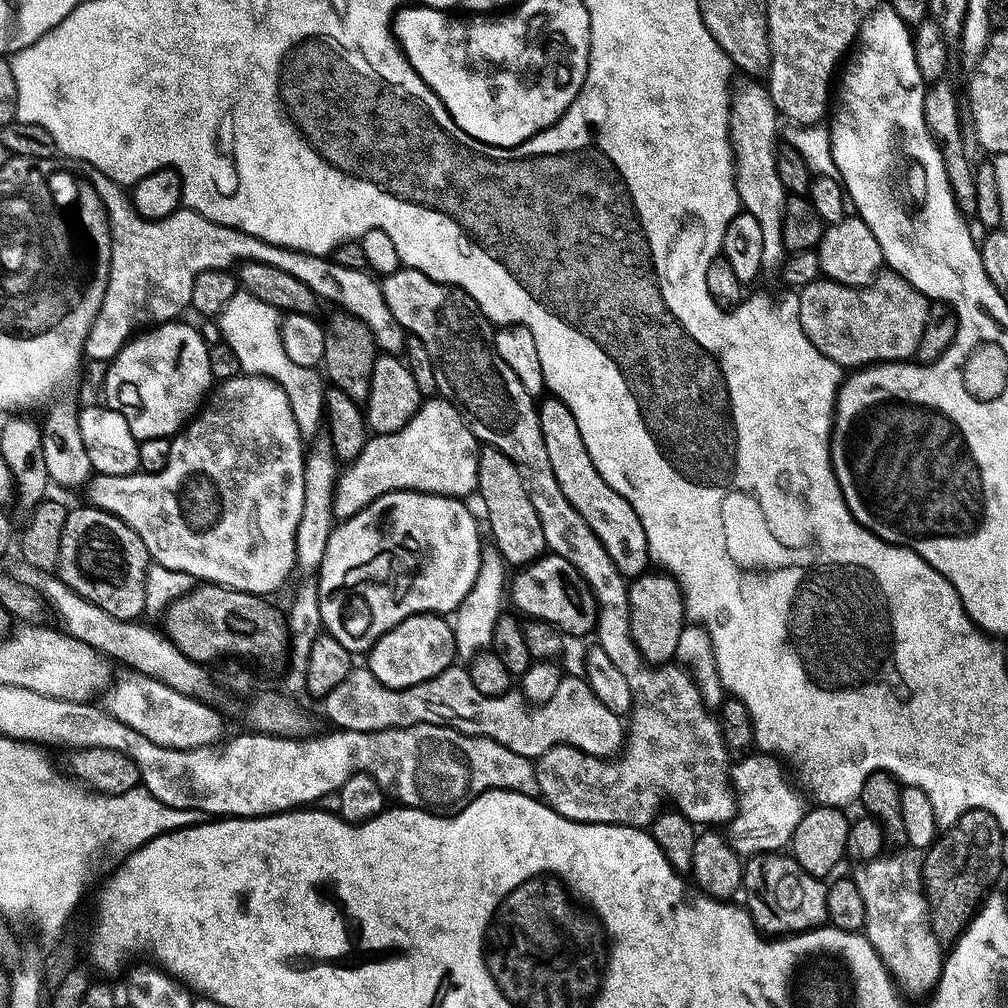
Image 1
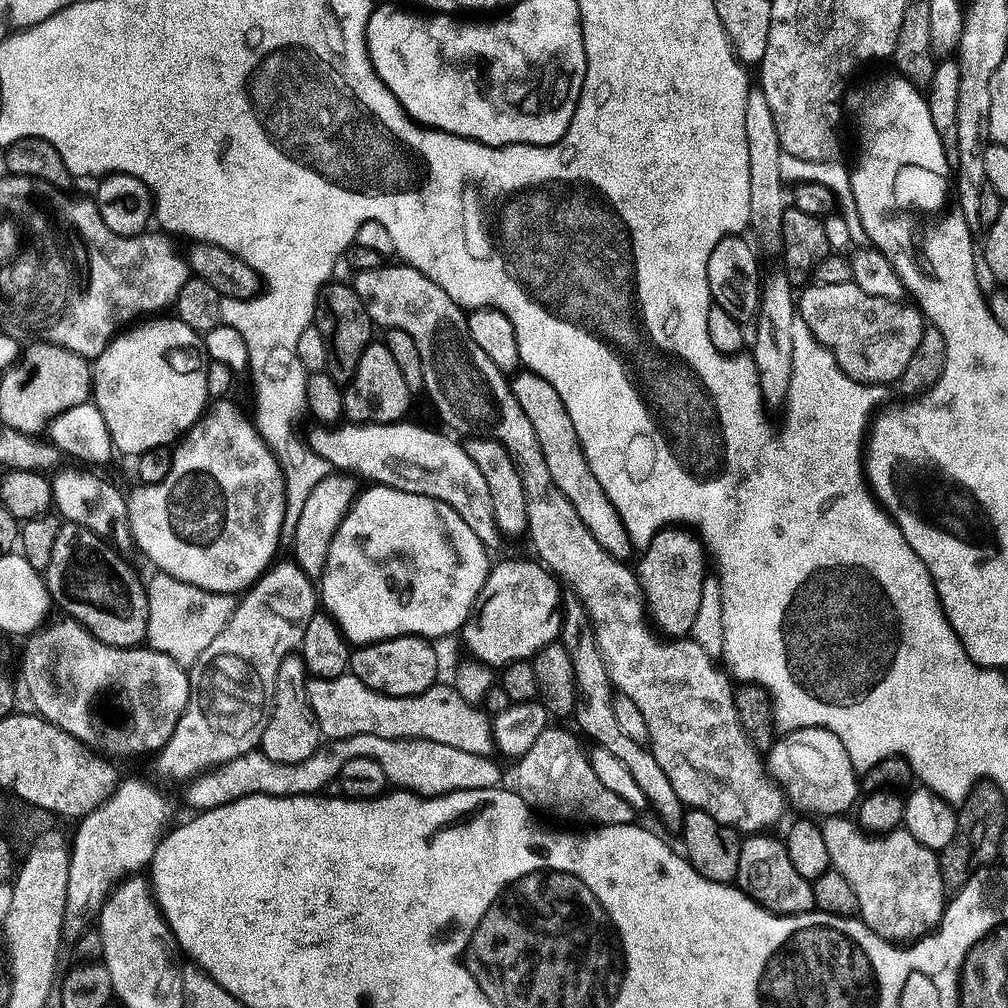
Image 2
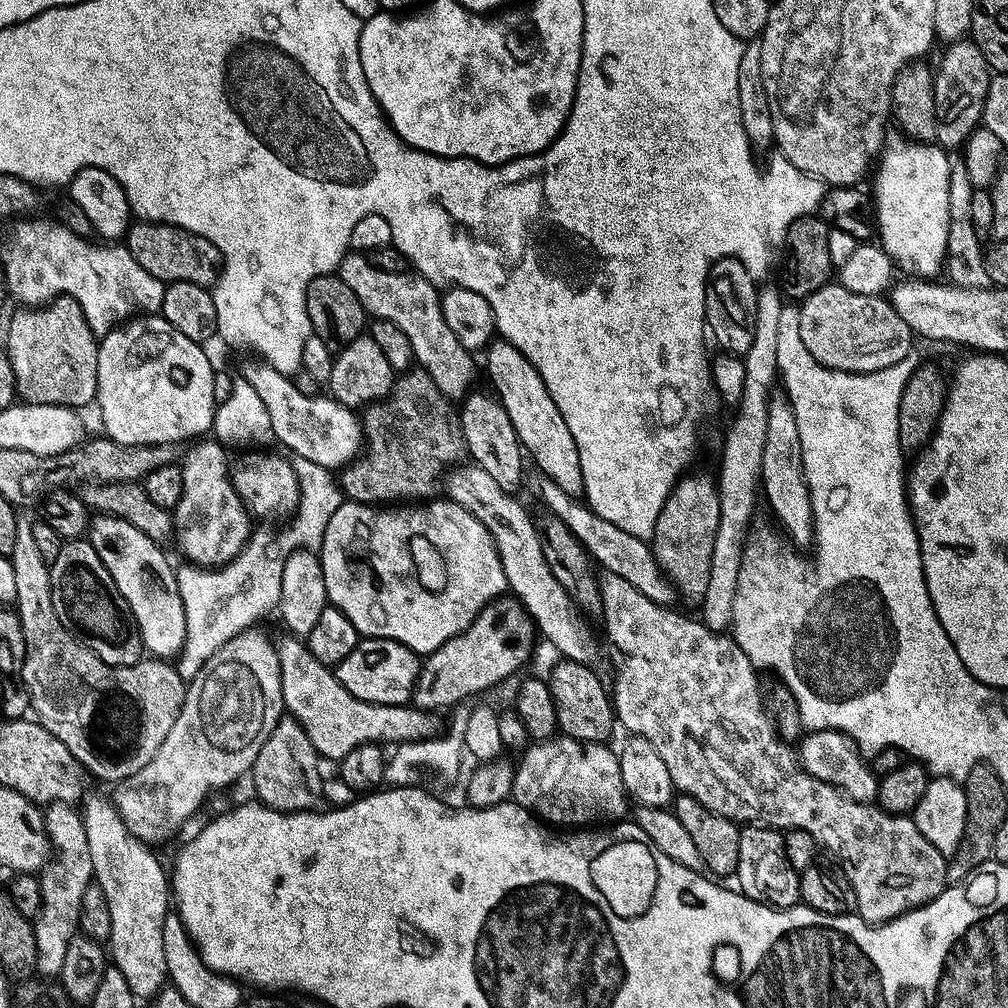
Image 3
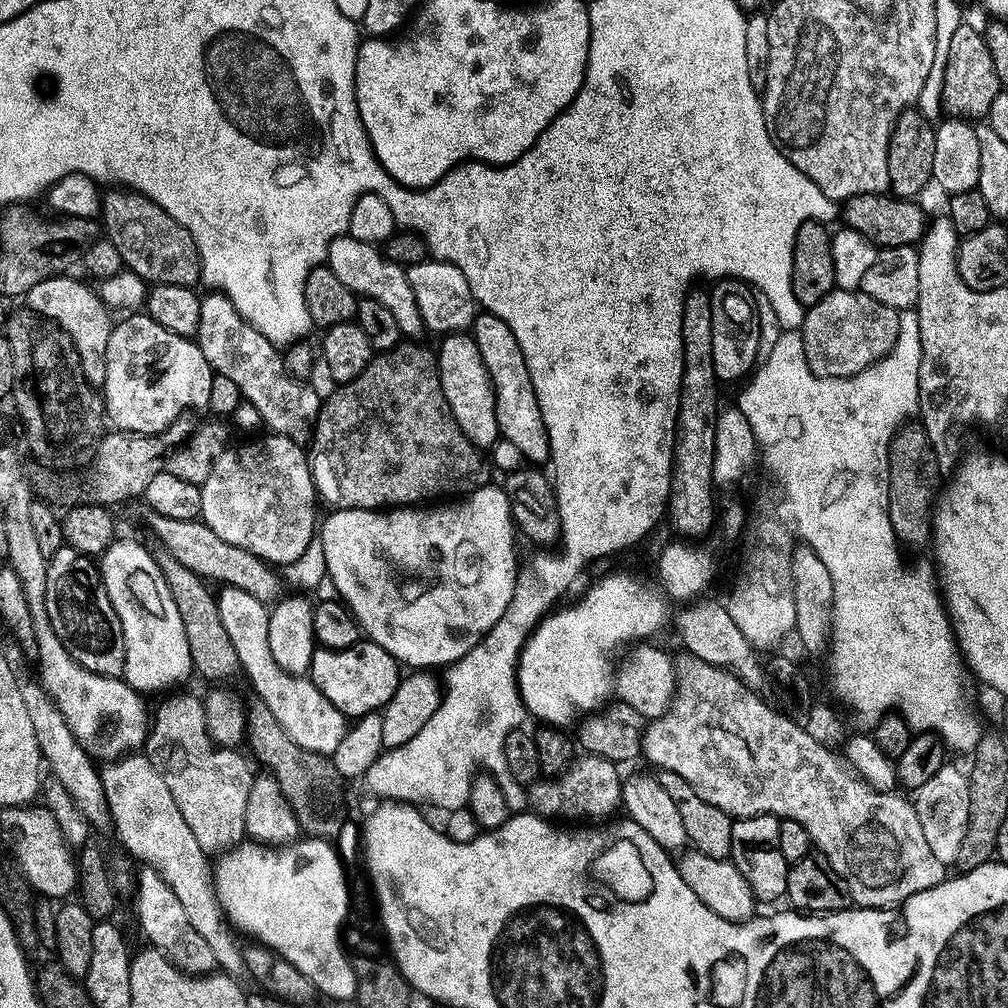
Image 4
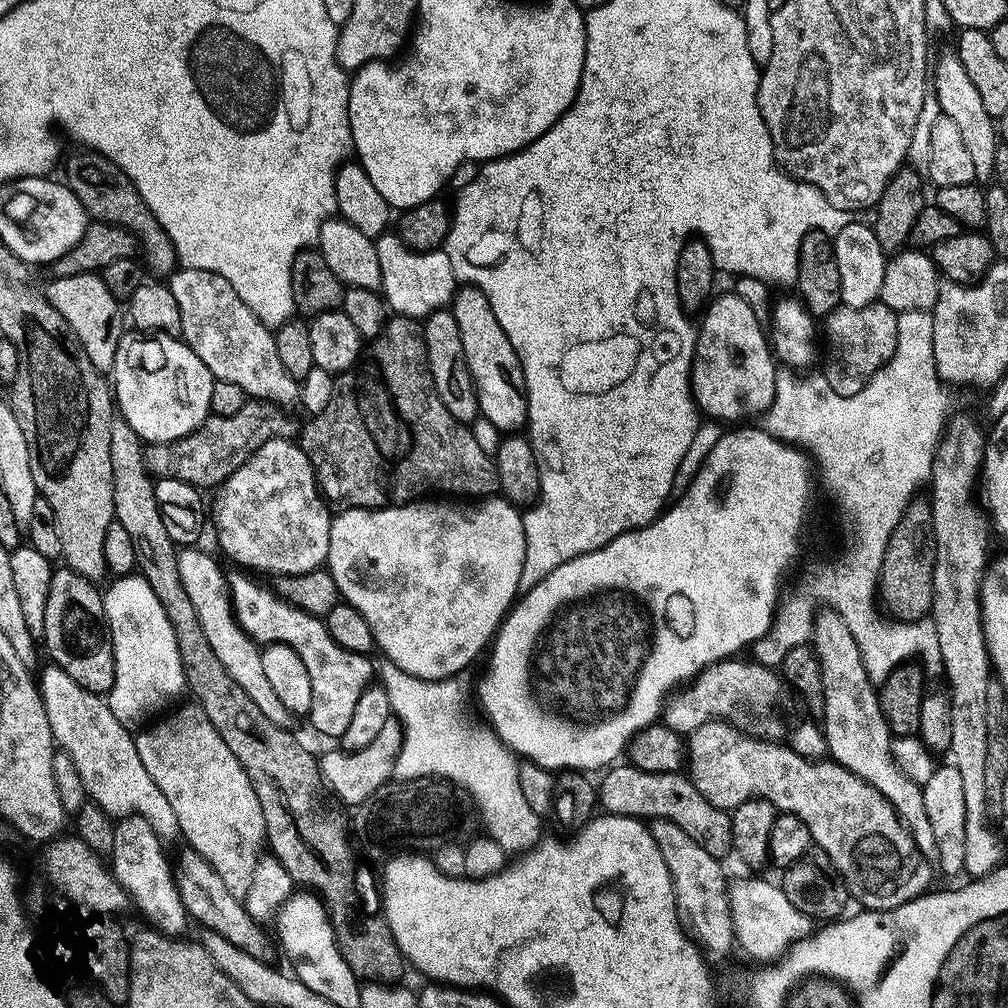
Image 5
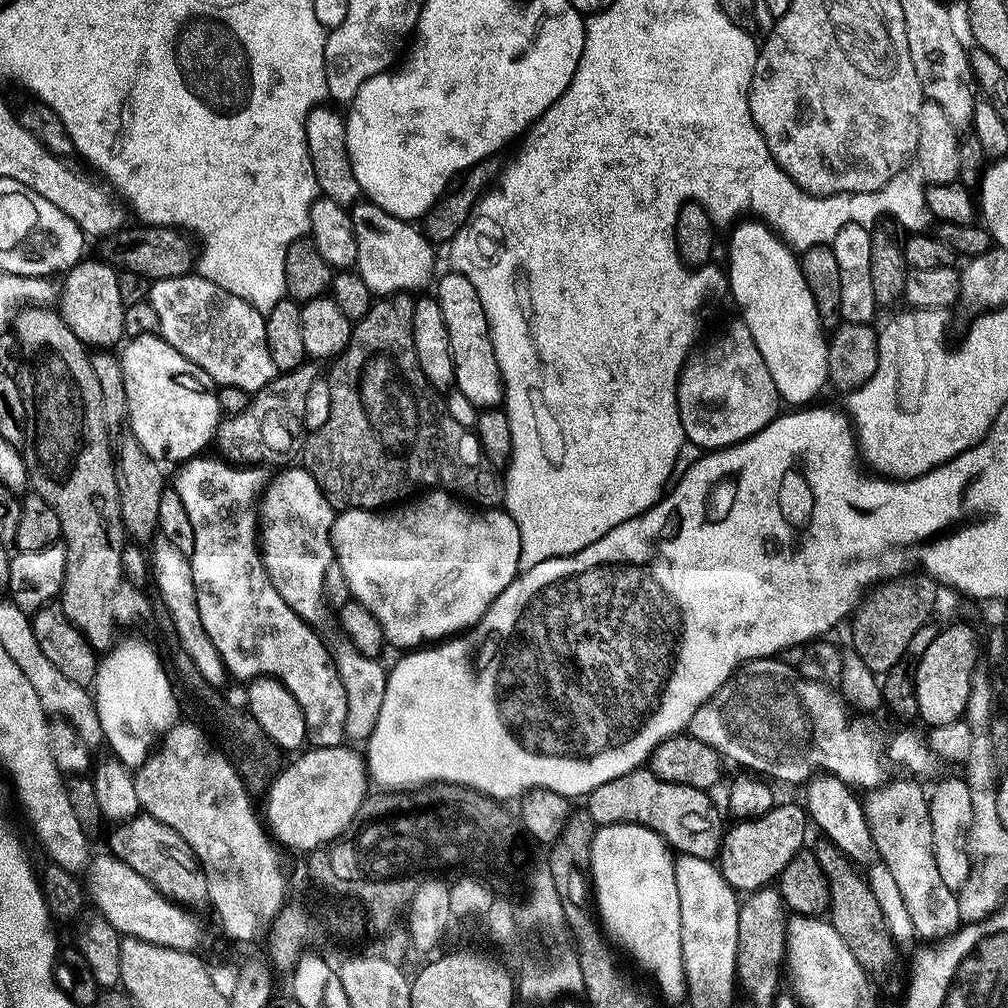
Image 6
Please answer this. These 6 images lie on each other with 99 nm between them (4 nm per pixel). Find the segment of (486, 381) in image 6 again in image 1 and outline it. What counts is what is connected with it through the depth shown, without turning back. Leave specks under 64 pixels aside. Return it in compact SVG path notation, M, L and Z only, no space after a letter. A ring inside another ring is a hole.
M548 398L543 403L539 405L542 438L546 438L546 450L550 454L554 474L558 477L558 486L562 486L562 494L566 494L566 498L570 498L570 506L574 506L574 510L586 518L586 526L594 530L606 554L610 554L614 566L618 566L624 577L645 575L650 568L648 539L638 514L634 514L634 506L630 506L630 502L626 502L626 498L622 498L622 494L614 491L606 478L598 474L598 466L594 466L594 458L590 458L590 450L586 450L586 442L582 442L578 418L570 414L561 400Z

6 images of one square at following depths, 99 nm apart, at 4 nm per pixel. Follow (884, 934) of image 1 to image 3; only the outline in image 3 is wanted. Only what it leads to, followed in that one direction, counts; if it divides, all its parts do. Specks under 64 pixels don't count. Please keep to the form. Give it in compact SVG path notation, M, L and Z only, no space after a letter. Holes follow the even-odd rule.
M860 804L852 828L856 828L856 832L824 836L823 847L841 860L842 871L854 886L859 915L873 925L897 920L905 912L923 908L949 887L949 861L922 834L922 830L918 830L915 819L892 815L879 806Z

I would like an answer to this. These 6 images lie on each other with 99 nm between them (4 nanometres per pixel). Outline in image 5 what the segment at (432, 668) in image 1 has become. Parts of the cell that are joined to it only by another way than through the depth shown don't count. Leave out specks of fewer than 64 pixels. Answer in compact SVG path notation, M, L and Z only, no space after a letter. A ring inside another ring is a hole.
M260 584L252 588L250 634L257 645L286 644L296 651L298 658L302 658L302 666L306 666L306 674L310 674L312 687L312 724L322 735L329 736L332 742L339 742L350 727L362 694L373 687L374 677L378 672L377 665L372 665L373 661L367 656L342 650L342 646L338 646L334 638L330 638L330 630L321 617L311 616L301 608L292 607L281 600L271 587L263 588Z

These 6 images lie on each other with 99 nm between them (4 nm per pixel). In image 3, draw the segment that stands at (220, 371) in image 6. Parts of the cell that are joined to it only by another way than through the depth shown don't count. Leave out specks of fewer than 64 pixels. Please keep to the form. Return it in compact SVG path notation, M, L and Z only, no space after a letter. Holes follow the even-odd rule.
M255 363L246 365L242 376L266 404L276 444L289 448L293 457L306 459L329 470L347 468L365 451L364 425L353 409L342 407L337 400L324 394L307 397L296 389L289 377L278 374L268 364Z

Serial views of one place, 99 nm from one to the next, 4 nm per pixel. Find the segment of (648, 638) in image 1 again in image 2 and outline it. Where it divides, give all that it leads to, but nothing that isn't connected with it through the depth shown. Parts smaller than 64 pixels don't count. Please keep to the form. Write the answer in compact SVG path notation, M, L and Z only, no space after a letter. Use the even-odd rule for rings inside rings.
M673 526L659 532L652 545L641 556L644 557L640 560L638 575L651 623L665 637L687 637L691 633L694 621L698 619L698 610L702 610L702 594L710 578L710 556L704 541L687 527Z

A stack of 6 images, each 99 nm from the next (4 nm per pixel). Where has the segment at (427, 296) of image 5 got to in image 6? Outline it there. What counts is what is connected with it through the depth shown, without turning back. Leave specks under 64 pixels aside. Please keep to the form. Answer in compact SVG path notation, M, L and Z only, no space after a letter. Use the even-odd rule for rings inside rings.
M371 202L355 205L350 215L358 242L355 271L359 272L362 282L370 286L373 297L387 298L401 294L420 294L424 292L422 290L428 283L429 285L433 283L437 275L437 249L420 228L416 229L415 223L394 218Z

